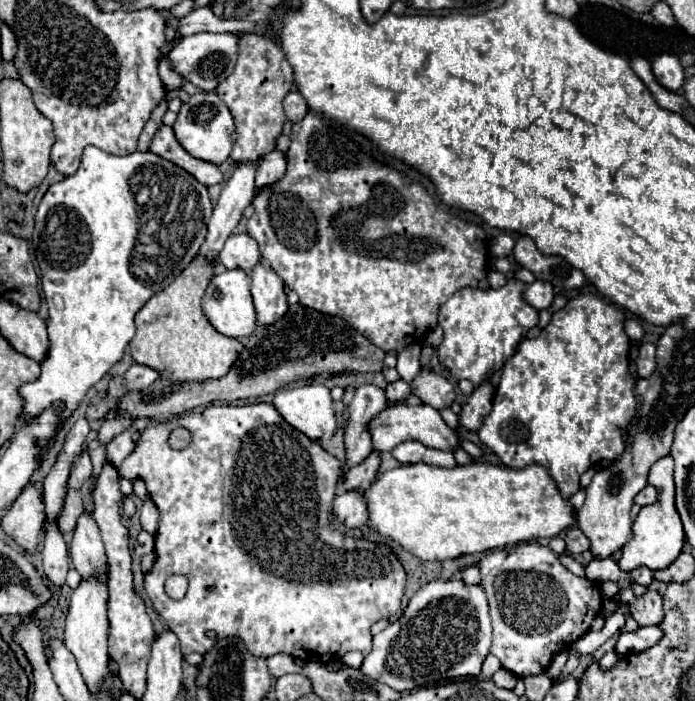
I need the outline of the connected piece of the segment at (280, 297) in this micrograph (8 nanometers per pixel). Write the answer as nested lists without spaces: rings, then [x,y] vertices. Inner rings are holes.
[[[257,263],[251,275],[251,293],[257,311],[257,321],[261,325],[273,325],[287,313],[287,295],[279,275],[265,263]]]

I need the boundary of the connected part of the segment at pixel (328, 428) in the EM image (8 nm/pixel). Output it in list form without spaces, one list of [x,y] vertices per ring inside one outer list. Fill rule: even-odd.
[[[321,383],[281,389],[271,403],[291,427],[313,441],[329,439],[335,433],[333,401],[329,389]]]

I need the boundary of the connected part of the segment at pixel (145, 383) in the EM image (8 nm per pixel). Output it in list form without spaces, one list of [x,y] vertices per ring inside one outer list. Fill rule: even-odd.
[[[133,363],[133,365],[129,367],[129,371],[123,375],[123,381],[125,381],[125,387],[127,387],[129,391],[141,391],[141,389],[149,387],[151,383],[155,383],[159,377],[161,377],[159,371],[147,367],[147,365]]]

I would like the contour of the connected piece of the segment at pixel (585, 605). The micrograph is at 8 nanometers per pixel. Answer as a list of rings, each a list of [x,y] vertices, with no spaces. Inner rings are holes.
[[[519,543],[507,549],[485,553],[485,557],[479,561],[479,569],[481,587],[487,595],[493,619],[491,653],[499,657],[503,669],[515,673],[517,677],[535,677],[539,673],[545,673],[553,657],[565,651],[573,641],[583,637],[589,631],[591,621],[601,613],[603,597],[599,585],[573,575],[547,545]]]

